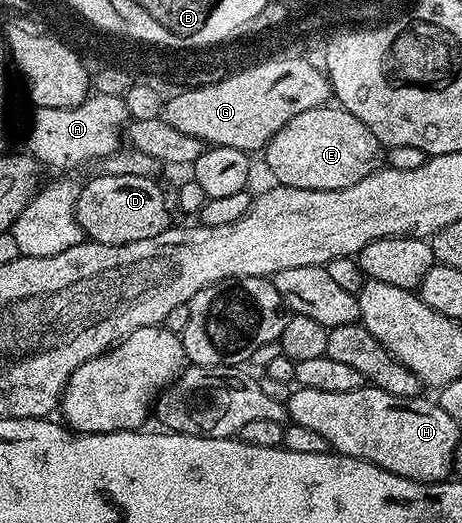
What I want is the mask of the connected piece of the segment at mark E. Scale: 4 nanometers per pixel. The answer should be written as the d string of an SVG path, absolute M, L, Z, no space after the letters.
M326 103L318 109L303 111L303 115L295 115L265 146L263 161L274 172L277 184L300 189L342 189L382 168L381 141L355 115L331 106Z

